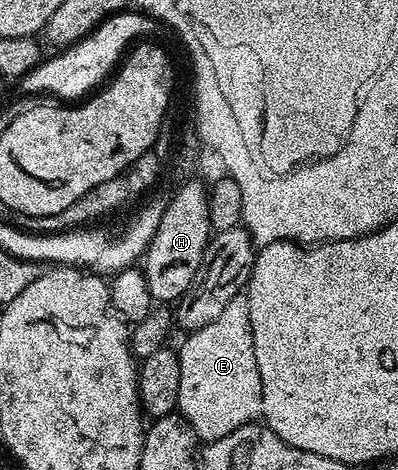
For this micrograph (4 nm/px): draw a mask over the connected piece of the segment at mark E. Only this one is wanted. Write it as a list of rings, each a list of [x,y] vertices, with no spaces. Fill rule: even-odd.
[[[245,294],[228,301],[227,307],[220,312],[220,317],[216,317],[216,321],[208,321],[208,325],[189,332],[185,338],[182,347],[177,348],[180,361],[177,410],[190,424],[194,434],[199,440],[209,441],[228,437],[232,429],[240,429],[240,425],[255,422],[262,414],[262,386],[260,369],[256,369],[256,349],[252,345],[252,317]]]

